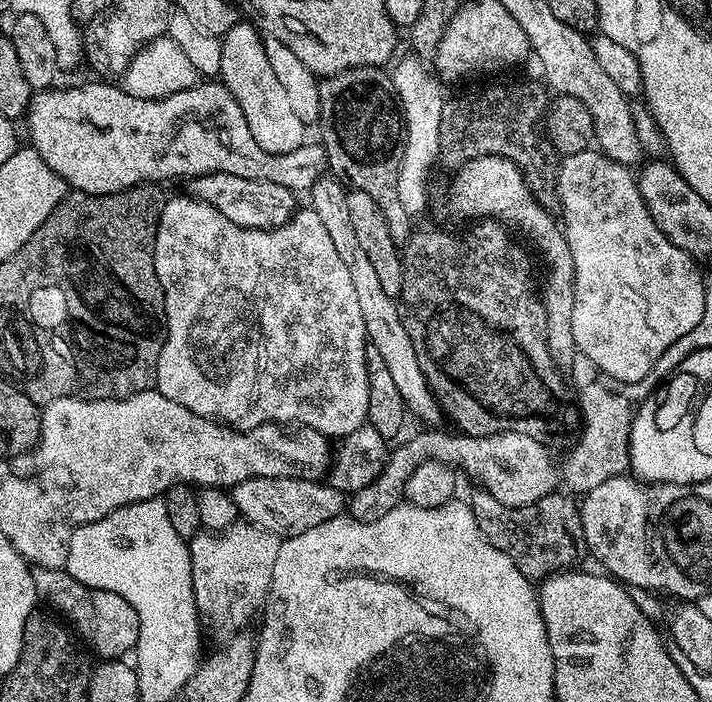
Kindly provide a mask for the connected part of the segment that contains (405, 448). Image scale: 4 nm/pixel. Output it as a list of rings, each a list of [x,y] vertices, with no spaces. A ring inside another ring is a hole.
[[[420,430],[400,446],[391,449],[386,463],[377,478],[368,486],[353,493],[348,502],[348,512],[355,520],[377,521],[388,514],[404,497],[404,486],[414,468],[422,462],[433,460],[464,472],[479,487],[485,488],[504,508],[517,508],[533,504],[547,492],[553,491],[552,460],[548,457],[547,443],[530,438],[530,434],[495,432],[489,436],[466,436],[440,430]]]

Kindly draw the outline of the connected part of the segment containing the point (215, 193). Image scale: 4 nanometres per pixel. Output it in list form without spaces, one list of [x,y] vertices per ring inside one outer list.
[[[215,172],[205,176],[193,176],[187,181],[187,195],[206,202],[218,214],[226,214],[230,222],[243,228],[277,228],[292,219],[298,211],[297,193],[286,186],[274,186],[274,182],[262,182],[254,178],[238,178],[238,174]]]

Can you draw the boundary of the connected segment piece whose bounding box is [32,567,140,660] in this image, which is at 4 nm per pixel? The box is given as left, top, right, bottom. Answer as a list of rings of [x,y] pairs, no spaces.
[[[33,567],[32,577],[37,597],[43,603],[45,600],[50,607],[57,608],[61,612],[59,615],[70,625],[71,631],[81,641],[84,639],[100,658],[118,660],[127,657],[135,649],[140,629],[138,614],[134,606],[130,606],[130,602],[122,598],[122,594],[86,586],[64,568]]]

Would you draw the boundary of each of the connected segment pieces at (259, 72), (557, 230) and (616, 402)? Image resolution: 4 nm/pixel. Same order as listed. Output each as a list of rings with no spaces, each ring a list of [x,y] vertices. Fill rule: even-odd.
[[[237,22],[222,36],[220,45],[222,66],[219,79],[228,87],[230,94],[234,94],[238,106],[242,106],[242,114],[246,114],[246,126],[250,126],[250,134],[254,134],[254,142],[258,142],[262,150],[276,156],[299,148],[306,140],[306,126],[294,114],[285,89],[271,69],[264,41],[256,25],[251,22]]]
[[[483,156],[467,160],[455,169],[452,185],[448,188],[448,212],[452,216],[461,216],[464,222],[475,218],[498,220],[509,229],[521,232],[534,247],[540,251],[544,259],[544,284],[542,280],[542,299],[546,310],[546,346],[550,350],[550,358],[557,368],[567,370],[575,360],[578,360],[576,343],[574,342],[574,254],[570,254],[570,246],[564,237],[561,223],[552,218],[553,213],[544,208],[536,200],[529,184],[529,177],[521,171],[519,165],[504,156]]]
[[[607,383],[604,384],[588,384],[578,392],[582,427],[575,437],[576,445],[569,450],[568,457],[560,468],[560,476],[565,484],[563,487],[572,494],[594,490],[594,486],[602,486],[602,482],[610,478],[623,476],[630,468],[628,443],[634,408],[619,390]]]

